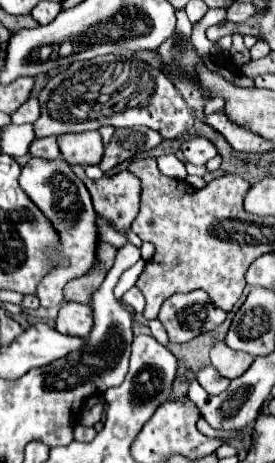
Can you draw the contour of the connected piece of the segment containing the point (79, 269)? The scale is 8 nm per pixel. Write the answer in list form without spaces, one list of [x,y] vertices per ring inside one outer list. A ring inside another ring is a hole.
[[[30,158],[24,166],[22,166],[22,174],[20,174],[20,186],[22,190],[30,196],[30,200],[50,218],[50,222],[56,226],[58,234],[60,234],[60,242],[62,242],[62,254],[70,258],[70,266],[68,268],[56,268],[50,274],[44,276],[44,280],[38,286],[36,296],[40,298],[40,304],[44,308],[50,306],[58,306],[64,298],[62,298],[62,288],[66,282],[82,276],[88,272],[88,268],[94,262],[96,256],[96,244],[98,244],[98,230],[96,230],[96,222],[94,222],[94,208],[92,208],[92,200],[90,200],[90,192],[86,190],[84,182],[72,172],[72,166],[62,160],[38,160],[38,158]]]

